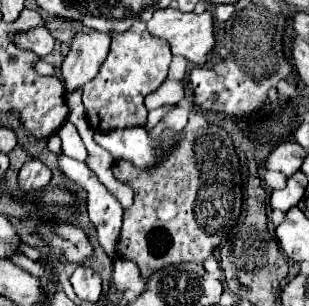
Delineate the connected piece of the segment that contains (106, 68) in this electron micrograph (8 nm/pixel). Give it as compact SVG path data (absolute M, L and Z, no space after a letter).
M148 31L114 33L110 53L100 65L98 75L82 87L82 103L86 107L90 127L96 131L108 131L116 127L144 125L148 113L144 107L144 95L156 91L164 83L170 59L168 41L158 39Z

